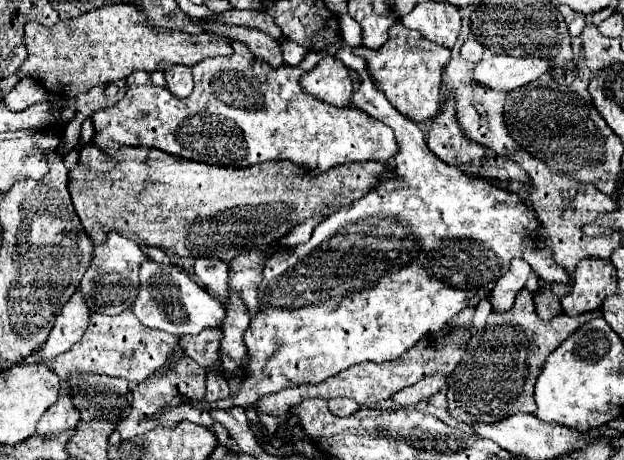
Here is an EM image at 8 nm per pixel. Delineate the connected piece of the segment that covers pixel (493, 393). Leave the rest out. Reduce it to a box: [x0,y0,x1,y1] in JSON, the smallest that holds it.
[446,290,602,424]

